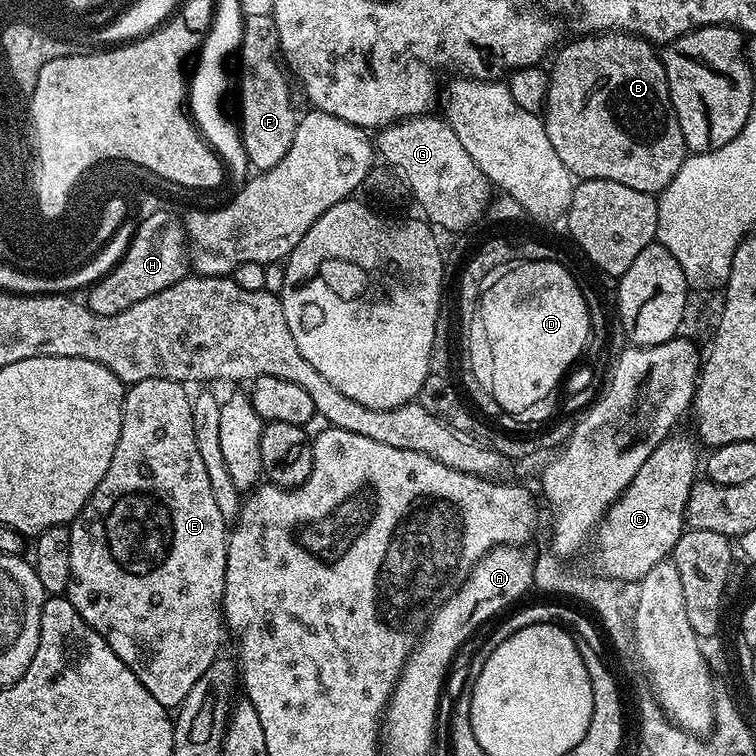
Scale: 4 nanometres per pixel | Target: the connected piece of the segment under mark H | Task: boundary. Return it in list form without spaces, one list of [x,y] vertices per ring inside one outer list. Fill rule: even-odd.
[[[175,211],[168,214],[150,214],[136,225],[126,254],[106,275],[87,289],[86,303],[94,314],[109,316],[118,314],[142,298],[150,298],[166,290],[178,280],[183,280],[190,264],[186,243],[186,224]]]

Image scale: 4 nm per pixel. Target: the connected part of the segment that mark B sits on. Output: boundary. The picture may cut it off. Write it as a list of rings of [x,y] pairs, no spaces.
[[[598,32],[579,38],[555,53],[556,61],[548,72],[548,99],[544,101],[542,119],[555,153],[573,177],[580,180],[609,180],[622,182],[630,190],[663,192],[674,174],[678,174],[686,149],[682,126],[678,126],[672,109],[661,53],[651,42],[631,32]]]

